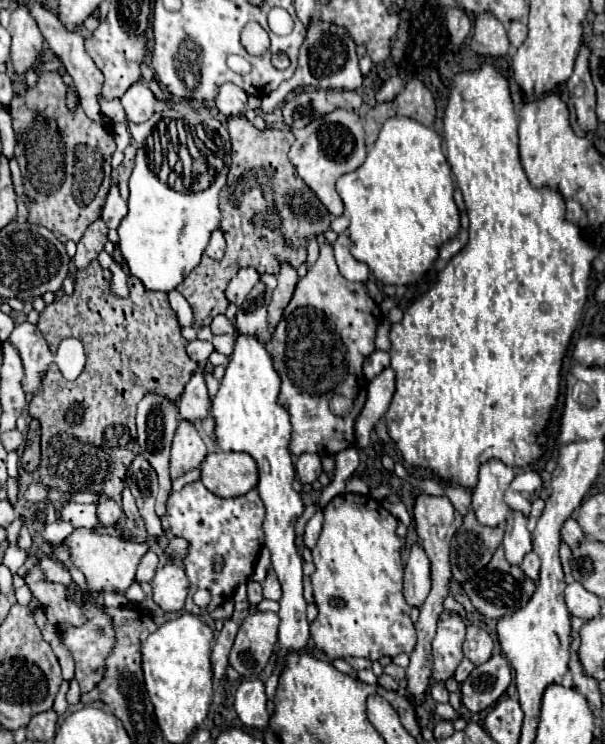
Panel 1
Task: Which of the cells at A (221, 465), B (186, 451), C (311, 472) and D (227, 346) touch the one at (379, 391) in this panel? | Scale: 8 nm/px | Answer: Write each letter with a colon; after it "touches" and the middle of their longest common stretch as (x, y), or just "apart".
A: apart
B: apart
C: apart
D: apart

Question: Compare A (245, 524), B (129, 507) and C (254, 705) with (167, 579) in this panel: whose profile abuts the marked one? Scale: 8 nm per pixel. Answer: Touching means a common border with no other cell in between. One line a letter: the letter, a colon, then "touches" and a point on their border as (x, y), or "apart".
A: touches (188, 587)
B: apart
C: apart

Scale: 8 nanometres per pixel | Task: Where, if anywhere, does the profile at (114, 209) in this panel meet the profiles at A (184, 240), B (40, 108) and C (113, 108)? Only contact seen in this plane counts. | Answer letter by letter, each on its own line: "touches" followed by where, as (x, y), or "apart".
A: touches (125, 216)
B: touches (104, 201)
C: apart

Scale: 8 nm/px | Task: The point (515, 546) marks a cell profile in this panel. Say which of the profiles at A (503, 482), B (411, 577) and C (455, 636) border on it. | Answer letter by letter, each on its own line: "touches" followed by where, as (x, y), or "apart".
A: touches (506, 517)
B: apart
C: apart

